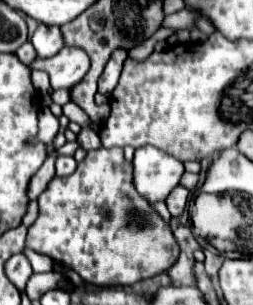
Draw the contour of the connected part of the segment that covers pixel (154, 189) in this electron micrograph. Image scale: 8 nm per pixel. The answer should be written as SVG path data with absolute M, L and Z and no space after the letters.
M146 145L134 153L134 185L150 203L164 201L180 183L182 173L182 163L156 147Z

